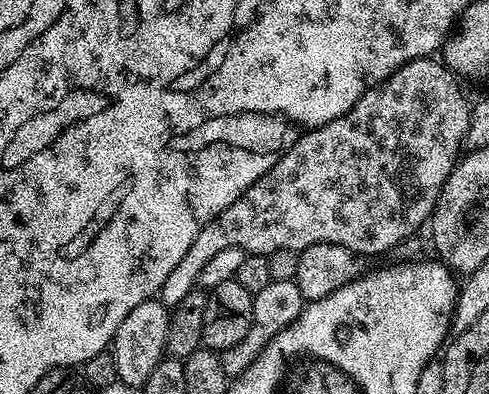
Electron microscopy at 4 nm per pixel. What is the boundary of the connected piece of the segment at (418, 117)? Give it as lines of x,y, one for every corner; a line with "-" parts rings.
428,56
426,58
414,58
412,62
407,62
401,68
393,71
384,82
378,82
376,86
368,86
367,91
361,96
361,100
357,100
357,104
353,104
353,108
349,108
349,112
337,116
337,120
329,120
329,124
302,134
286,152
279,155
277,164
273,164
273,168
269,168
269,172
265,172
265,176
257,179
240,198
233,200
233,204
229,204
229,208
225,208
225,212
221,212
212,222
205,224
205,228
201,228
201,232
197,232
197,240
193,240
193,244
189,244
189,252
185,252
185,256
181,256
181,264
177,264
177,268
173,268
173,272
169,272
165,284
159,289
157,295
159,301
168,308
174,308
177,304
181,304
181,300
185,300
185,296
189,296
189,292
196,289
201,270
205,264
208,264
209,260
217,255
217,252
222,252
225,248
233,248
234,246
246,251
247,254
262,254
264,256
278,250
298,252
313,244
341,244
341,248
349,248
354,254
360,256
383,254
386,250
387,253
394,251
395,247
401,245
404,240
416,233
415,229
422,222
424,225
430,219
439,199
441,188
451,174
451,169
454,168
457,159
460,157
461,149
464,147
472,103
467,102
467,98
463,95
463,90
459,85
461,85
460,79
448,66
443,65
438,57

